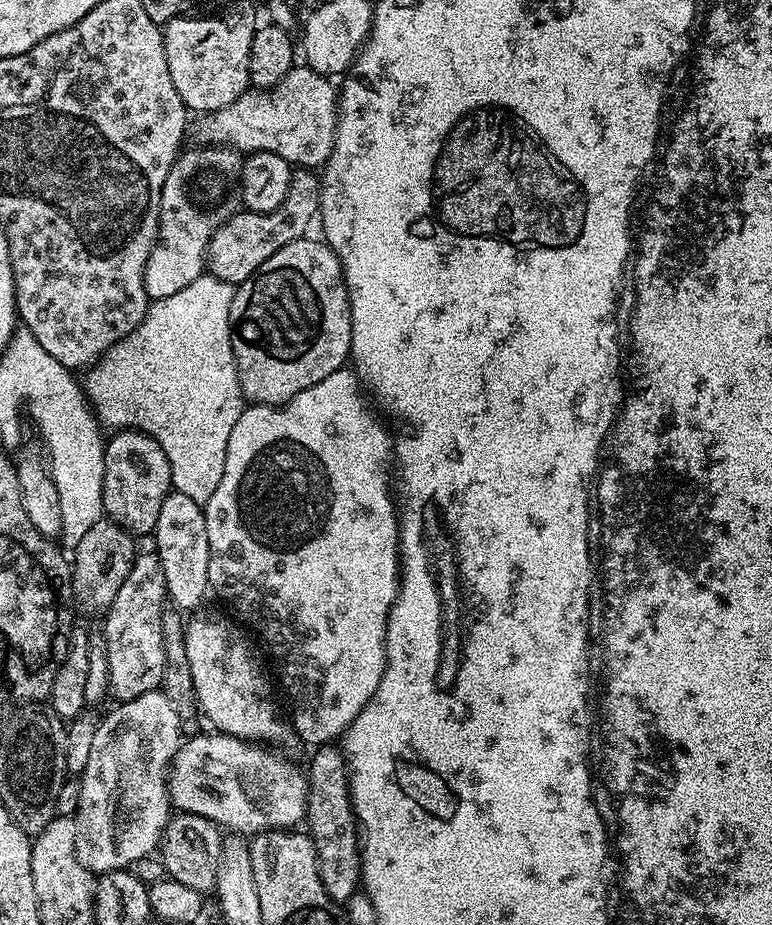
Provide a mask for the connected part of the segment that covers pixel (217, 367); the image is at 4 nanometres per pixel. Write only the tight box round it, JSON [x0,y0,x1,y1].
[82,274,246,506]

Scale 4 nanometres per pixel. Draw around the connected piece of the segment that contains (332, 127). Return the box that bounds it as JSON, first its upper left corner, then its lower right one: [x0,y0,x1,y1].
[200,66,338,170]

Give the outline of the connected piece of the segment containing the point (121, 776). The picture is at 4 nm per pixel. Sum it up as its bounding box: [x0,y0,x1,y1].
[74,690,182,874]

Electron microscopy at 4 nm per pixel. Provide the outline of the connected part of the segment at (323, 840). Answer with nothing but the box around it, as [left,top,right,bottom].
[306,746,358,902]

